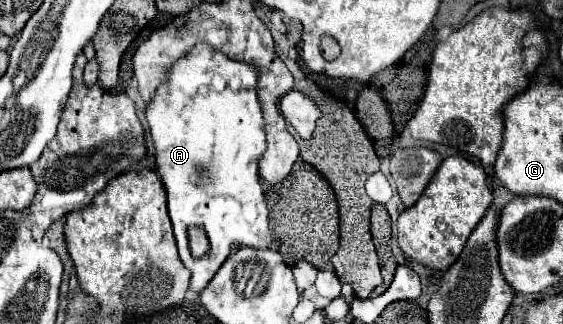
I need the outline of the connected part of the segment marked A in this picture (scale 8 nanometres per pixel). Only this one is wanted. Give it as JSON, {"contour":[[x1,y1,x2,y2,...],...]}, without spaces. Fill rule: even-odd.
{"contour":[[197,45,185,57,181,57,169,71,169,79,157,89,151,103,147,103,147,121,155,143,157,173,167,191,167,207,173,221,179,257,187,269,191,269,191,291,199,299,201,289,209,285,223,261,229,257,233,245,247,245,255,249,271,247,269,211,265,191,259,183,257,161,265,151,263,113,257,99,257,71,249,63,233,61,211,45],[189,227,201,227,209,237,209,253,205,257,191,257,185,231]]}

